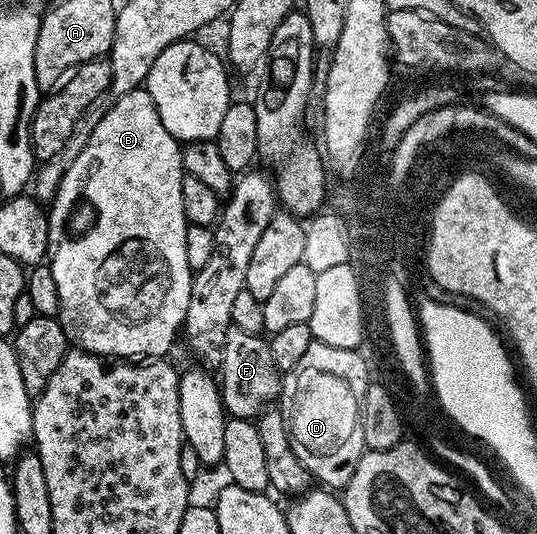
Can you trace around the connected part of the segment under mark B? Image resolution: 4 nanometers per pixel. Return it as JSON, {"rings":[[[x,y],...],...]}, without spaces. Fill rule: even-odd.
{"rings":[[[140,86],[129,94],[118,97],[112,108],[103,113],[101,122],[93,130],[89,142],[73,158],[73,162],[65,170],[55,196],[49,202],[47,221],[49,222],[49,246],[47,254],[53,270],[53,278],[57,282],[57,298],[59,299],[58,322],[65,330],[68,345],[95,356],[104,358],[163,358],[175,344],[175,335],[180,335],[185,314],[189,310],[189,294],[193,269],[189,266],[189,258],[185,258],[185,234],[187,219],[185,218],[185,202],[181,202],[181,182],[185,175],[183,170],[183,149],[180,141],[165,130],[165,122],[161,122],[161,114],[157,114],[157,106],[146,87]]]}

